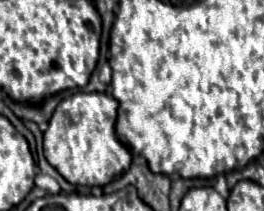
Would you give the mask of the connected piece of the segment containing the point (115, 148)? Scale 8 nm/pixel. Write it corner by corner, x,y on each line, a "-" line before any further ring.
76,92
64,98
43,133
43,151
50,166
54,166
68,182
84,186
104,186
124,174
132,164
132,154
114,134
118,102
102,92

